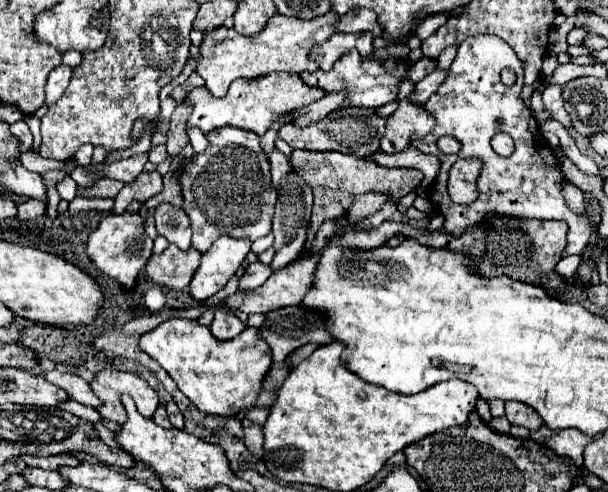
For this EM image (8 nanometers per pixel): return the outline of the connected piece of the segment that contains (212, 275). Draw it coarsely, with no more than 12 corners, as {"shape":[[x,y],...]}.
{"shape":[[217,238],[189,282],[203,302],[219,292],[249,254],[247,238]]}

